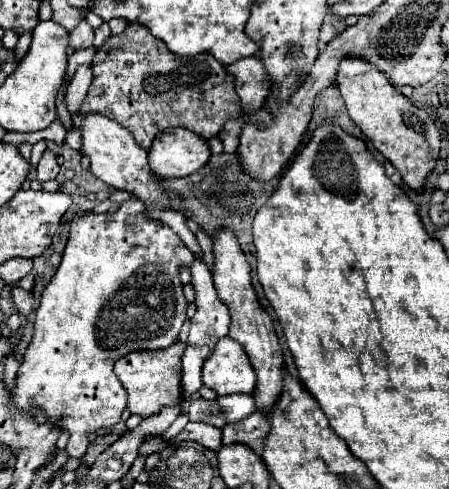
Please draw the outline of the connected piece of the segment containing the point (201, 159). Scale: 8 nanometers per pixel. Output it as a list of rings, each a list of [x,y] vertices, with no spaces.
[[[172,128],[156,136],[150,154],[150,168],[162,178],[190,176],[210,160],[208,140],[186,128]]]

